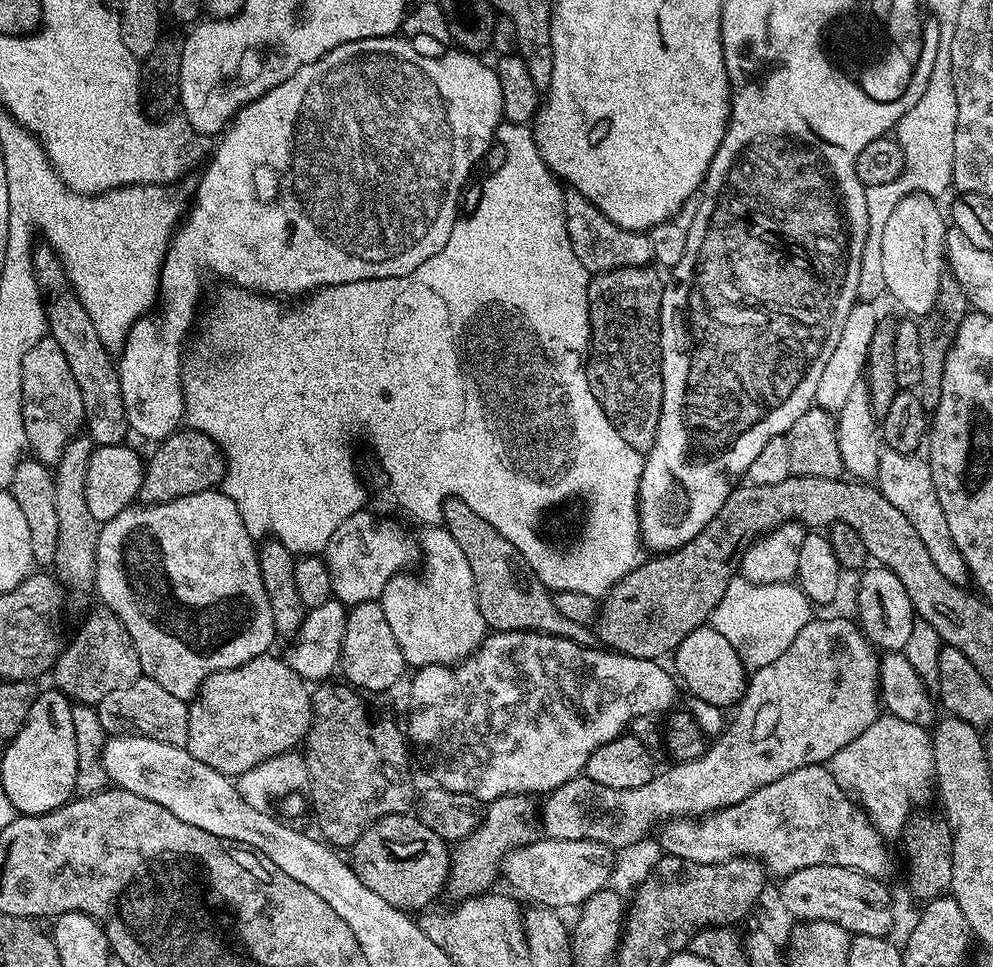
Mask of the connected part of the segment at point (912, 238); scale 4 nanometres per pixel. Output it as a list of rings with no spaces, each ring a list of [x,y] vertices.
[[[916,190],[904,196],[894,208],[894,214],[884,217],[882,250],[878,257],[880,273],[884,279],[887,295],[893,296],[907,315],[923,318],[936,307],[940,279],[946,270],[944,259],[944,233],[946,216],[940,213],[937,201]]]

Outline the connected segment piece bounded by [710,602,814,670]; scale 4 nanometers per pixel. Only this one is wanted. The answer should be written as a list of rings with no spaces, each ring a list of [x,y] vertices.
[[[731,602],[719,604],[713,612],[710,621],[711,627],[718,630],[718,634],[729,638],[744,636],[742,643],[742,655],[745,665],[755,670],[762,666],[770,666],[794,638],[798,638],[798,630],[806,626],[813,619],[813,605],[808,602],[804,604],[740,604],[735,608]]]

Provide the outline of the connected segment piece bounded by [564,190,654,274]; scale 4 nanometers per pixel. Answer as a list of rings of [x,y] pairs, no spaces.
[[[575,190],[565,191],[564,209],[566,210],[566,234],[570,234],[570,246],[574,246],[574,254],[578,254],[578,262],[586,266],[589,274],[609,272],[615,268],[642,268],[653,263],[654,249],[650,247],[650,238],[642,232],[631,232],[606,218],[591,204],[581,192]]]

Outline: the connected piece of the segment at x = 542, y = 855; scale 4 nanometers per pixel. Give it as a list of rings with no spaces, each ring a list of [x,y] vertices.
[[[544,836],[514,849],[503,862],[502,876],[508,879],[513,888],[511,891],[517,897],[526,896],[531,903],[557,910],[575,909],[584,904],[586,898],[609,885],[615,855],[608,844],[592,839],[550,839]]]

